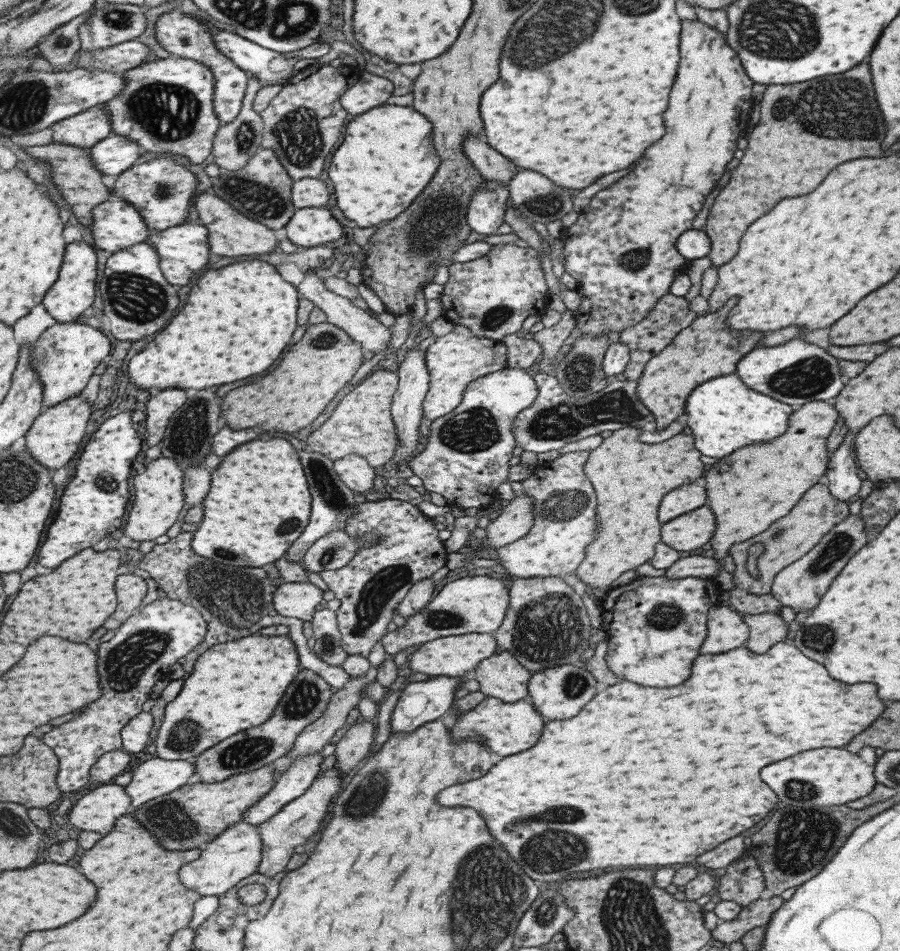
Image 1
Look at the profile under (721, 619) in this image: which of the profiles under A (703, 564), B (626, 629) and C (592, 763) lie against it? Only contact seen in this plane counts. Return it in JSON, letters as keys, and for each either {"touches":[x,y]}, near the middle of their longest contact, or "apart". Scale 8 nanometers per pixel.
{"A":"apart","B":{"touches":[705,627]},"C":{"touches":[720,653]}}

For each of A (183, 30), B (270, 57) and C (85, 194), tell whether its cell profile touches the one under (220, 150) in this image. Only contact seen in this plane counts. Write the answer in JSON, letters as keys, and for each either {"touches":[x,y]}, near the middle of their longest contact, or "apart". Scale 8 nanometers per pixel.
{"A":{"touches":[243,100]},"B":{"touches":[256,77]},"C":"apart"}

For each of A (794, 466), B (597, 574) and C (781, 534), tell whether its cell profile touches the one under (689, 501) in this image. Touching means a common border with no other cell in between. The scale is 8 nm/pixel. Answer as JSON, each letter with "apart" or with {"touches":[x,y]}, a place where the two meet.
{"A":{"touches":[704,491]},"B":{"touches":[667,493]},"C":"apart"}

